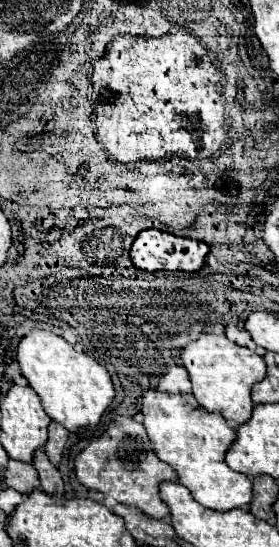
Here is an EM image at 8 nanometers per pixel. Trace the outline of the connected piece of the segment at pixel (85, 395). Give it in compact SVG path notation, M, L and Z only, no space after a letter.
M33 329L17 349L17 361L23 377L41 397L45 413L67 431L77 433L83 427L95 427L115 397L109 371L85 353L77 353L63 337L51 331Z

